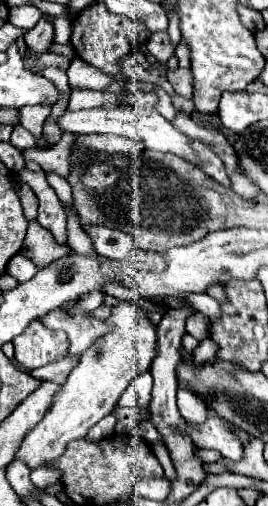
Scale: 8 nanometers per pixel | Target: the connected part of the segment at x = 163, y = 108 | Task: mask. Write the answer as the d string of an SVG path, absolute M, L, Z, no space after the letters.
M157 85L155 87L155 92L159 97L159 102L156 106L158 112L171 122L176 116L176 109L172 105L170 95Z

